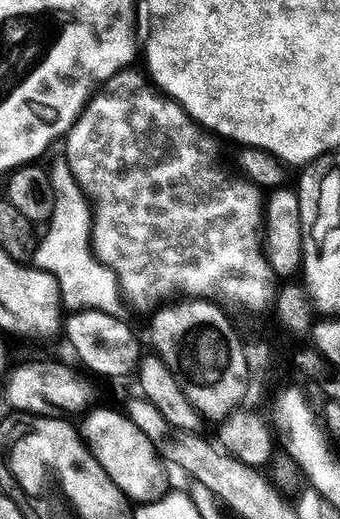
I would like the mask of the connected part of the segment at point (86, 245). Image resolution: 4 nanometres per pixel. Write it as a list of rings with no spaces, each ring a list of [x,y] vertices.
[[[59,154],[49,164],[51,185],[55,190],[55,205],[51,219],[46,221],[47,233],[42,233],[35,247],[34,267],[52,272],[59,281],[61,292],[75,310],[104,312],[110,316],[123,316],[124,301],[121,299],[119,279],[109,266],[99,261],[95,249],[91,247],[91,205],[89,197],[83,193],[67,165],[66,155]]]

